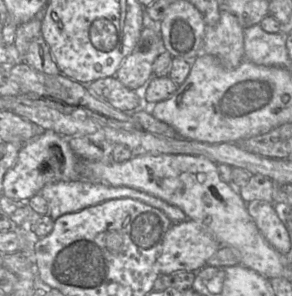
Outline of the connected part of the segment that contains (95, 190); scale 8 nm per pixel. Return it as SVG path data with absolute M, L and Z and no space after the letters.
M60 181L45 185L39 192L39 195L46 200L48 204L47 215L50 216L54 221L62 215L76 213L85 208L98 205L102 202L120 198L135 199L146 205L154 207L163 212L173 223L180 223L188 219L185 213L178 207L170 205L157 197L128 187L112 187L100 183L90 182Z

